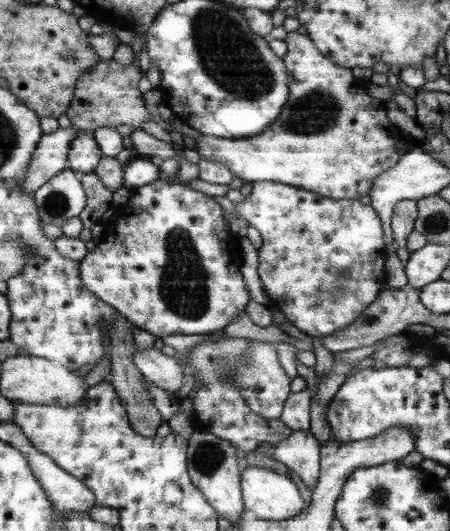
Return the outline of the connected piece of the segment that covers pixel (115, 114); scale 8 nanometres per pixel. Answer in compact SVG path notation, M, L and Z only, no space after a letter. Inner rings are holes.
M99 60L83 75L77 78L73 99L67 108L66 115L77 130L94 132L100 127L115 128L117 125L133 125L135 129L141 127L143 122L153 120L145 108L143 93L139 90L139 81L144 73L135 61L129 65L119 64L116 60Z

